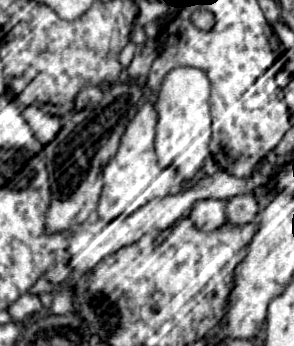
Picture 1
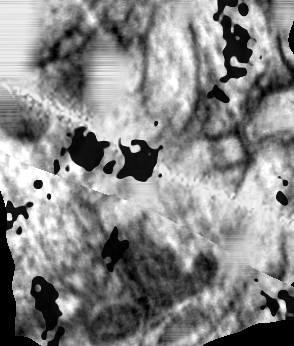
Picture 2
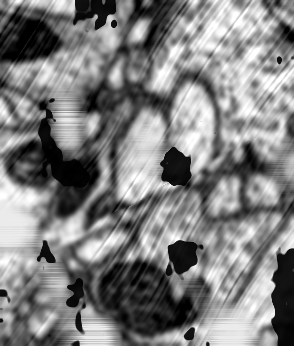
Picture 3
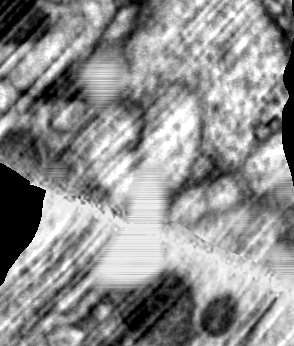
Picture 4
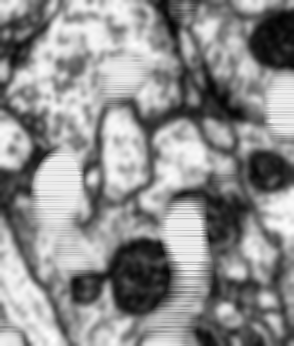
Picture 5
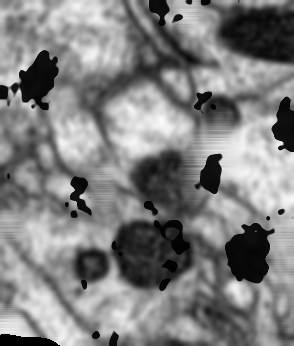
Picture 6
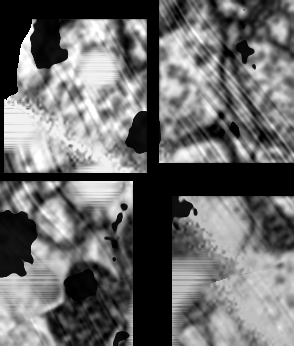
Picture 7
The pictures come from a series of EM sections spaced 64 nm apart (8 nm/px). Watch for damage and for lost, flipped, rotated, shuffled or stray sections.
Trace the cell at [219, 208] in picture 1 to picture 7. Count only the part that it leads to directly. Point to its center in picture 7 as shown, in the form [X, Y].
[54, 225]

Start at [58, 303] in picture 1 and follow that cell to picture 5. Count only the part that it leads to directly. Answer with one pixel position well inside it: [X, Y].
[197, 308]

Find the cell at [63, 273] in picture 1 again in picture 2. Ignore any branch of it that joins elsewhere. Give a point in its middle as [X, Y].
[97, 239]

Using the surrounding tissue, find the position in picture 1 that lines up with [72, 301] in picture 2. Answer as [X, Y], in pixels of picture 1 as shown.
[8, 330]

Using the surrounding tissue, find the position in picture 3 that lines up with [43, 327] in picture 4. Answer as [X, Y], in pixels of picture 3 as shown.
[22, 302]

